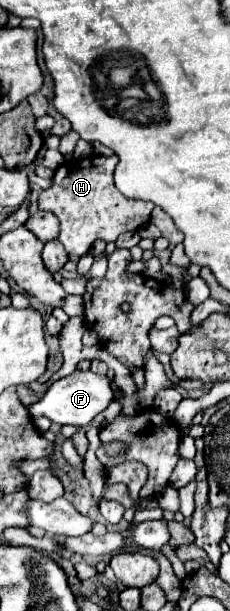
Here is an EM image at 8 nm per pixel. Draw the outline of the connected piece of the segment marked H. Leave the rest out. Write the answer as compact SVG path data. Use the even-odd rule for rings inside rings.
M92 155L88 159L70 161L60 165L54 173L54 185L40 193L38 207L42 211L50 211L60 219L60 243L64 245L70 257L80 257L90 251L96 239L104 239L106 243L116 241L118 235L126 231L136 231L144 223L150 221L150 213L154 209L148 201L134 201L124 197L114 185L114 167L118 159Z

